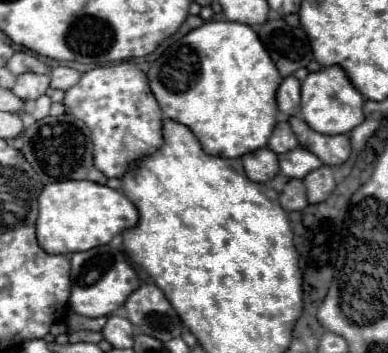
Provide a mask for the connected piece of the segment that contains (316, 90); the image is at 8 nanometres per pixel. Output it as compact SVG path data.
M327 67L317 73L309 73L301 83L301 117L305 123L323 135L345 135L363 123L363 95L351 85L341 67Z

